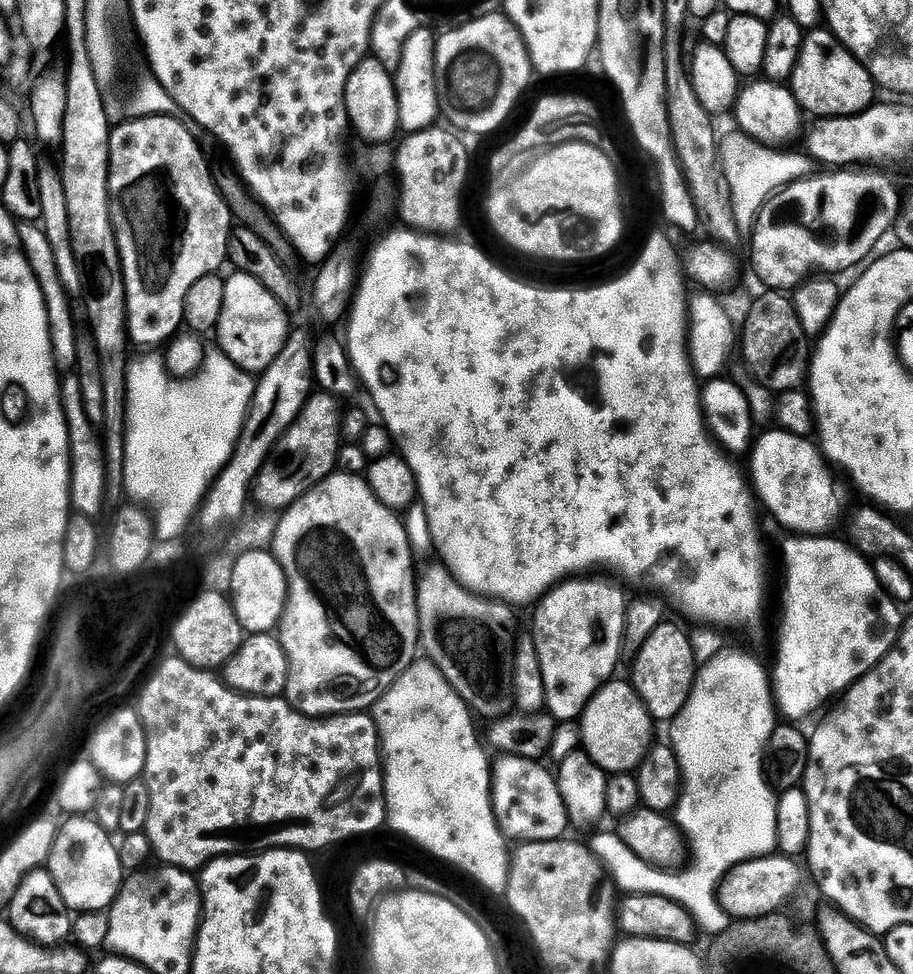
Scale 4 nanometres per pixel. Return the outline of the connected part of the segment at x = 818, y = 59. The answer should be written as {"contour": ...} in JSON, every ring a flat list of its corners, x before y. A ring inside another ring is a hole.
{"contour":[[821,26,817,32,809,31,804,37,804,45,798,54,798,66,790,81,792,97,801,109,812,118,830,116,857,116,872,107,877,99,878,85,855,54,827,27]]}

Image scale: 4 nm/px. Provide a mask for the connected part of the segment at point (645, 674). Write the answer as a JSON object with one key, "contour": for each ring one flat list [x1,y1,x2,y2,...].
{"contour":[[671,622,660,624,658,630,650,634,646,646,642,646,635,660,631,661,630,668,632,668,630,683,647,706,653,721,675,720,676,715,684,709,690,698,692,684,698,671,698,659,696,660,696,652,692,649,691,638,676,624]]}

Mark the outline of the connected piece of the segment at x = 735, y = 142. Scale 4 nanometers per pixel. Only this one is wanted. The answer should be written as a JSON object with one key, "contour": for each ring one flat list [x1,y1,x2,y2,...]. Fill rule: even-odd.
{"contour":[[735,135,724,145,719,145,718,155,724,170,724,181,728,184,734,222,741,233,748,234,756,227,756,217,760,215,765,202,795,180,803,180,813,175,814,161,803,151,784,152,788,150,777,150,760,143,759,140,753,140,751,136]]}

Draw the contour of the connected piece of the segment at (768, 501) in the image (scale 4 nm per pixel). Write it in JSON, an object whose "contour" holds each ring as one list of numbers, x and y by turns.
{"contour":[[775,431,762,433,760,441,758,436,750,452,750,484,759,503,768,507,769,514,782,527,792,531,789,533,805,537,831,533,828,531,839,522,844,512,844,492,836,481,833,465,809,437]]}

